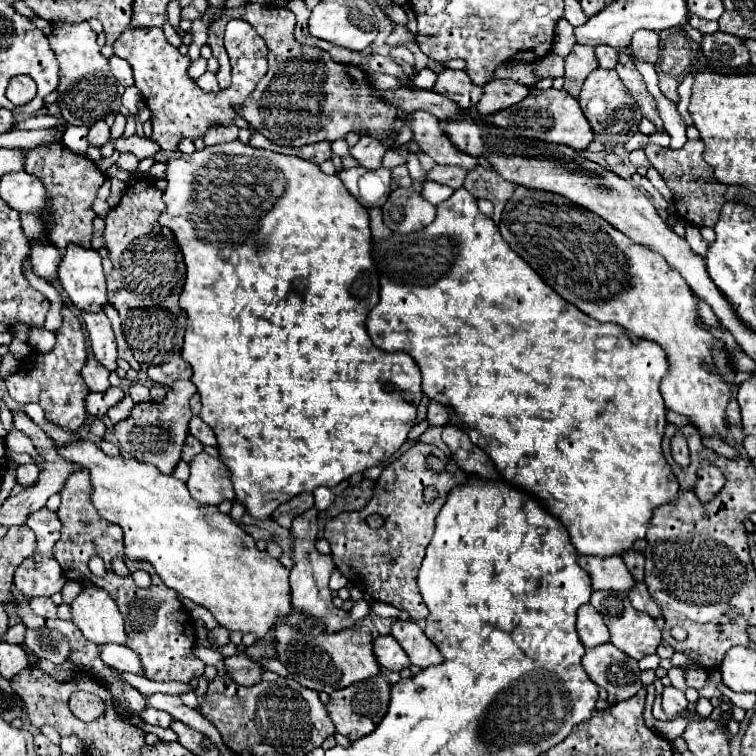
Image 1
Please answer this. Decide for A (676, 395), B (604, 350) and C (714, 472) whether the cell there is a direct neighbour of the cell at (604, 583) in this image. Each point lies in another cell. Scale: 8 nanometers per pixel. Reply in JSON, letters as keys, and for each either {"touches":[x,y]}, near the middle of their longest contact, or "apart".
{"A":"apart","B":{"touches":[600,557]},"C":"apart"}

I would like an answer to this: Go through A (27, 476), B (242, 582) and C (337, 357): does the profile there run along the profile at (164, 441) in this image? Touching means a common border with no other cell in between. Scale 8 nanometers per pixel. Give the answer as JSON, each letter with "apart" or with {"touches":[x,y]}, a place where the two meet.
{"A":"apart","B":{"touches":[152,465]},"C":{"touches":[194,385]}}

